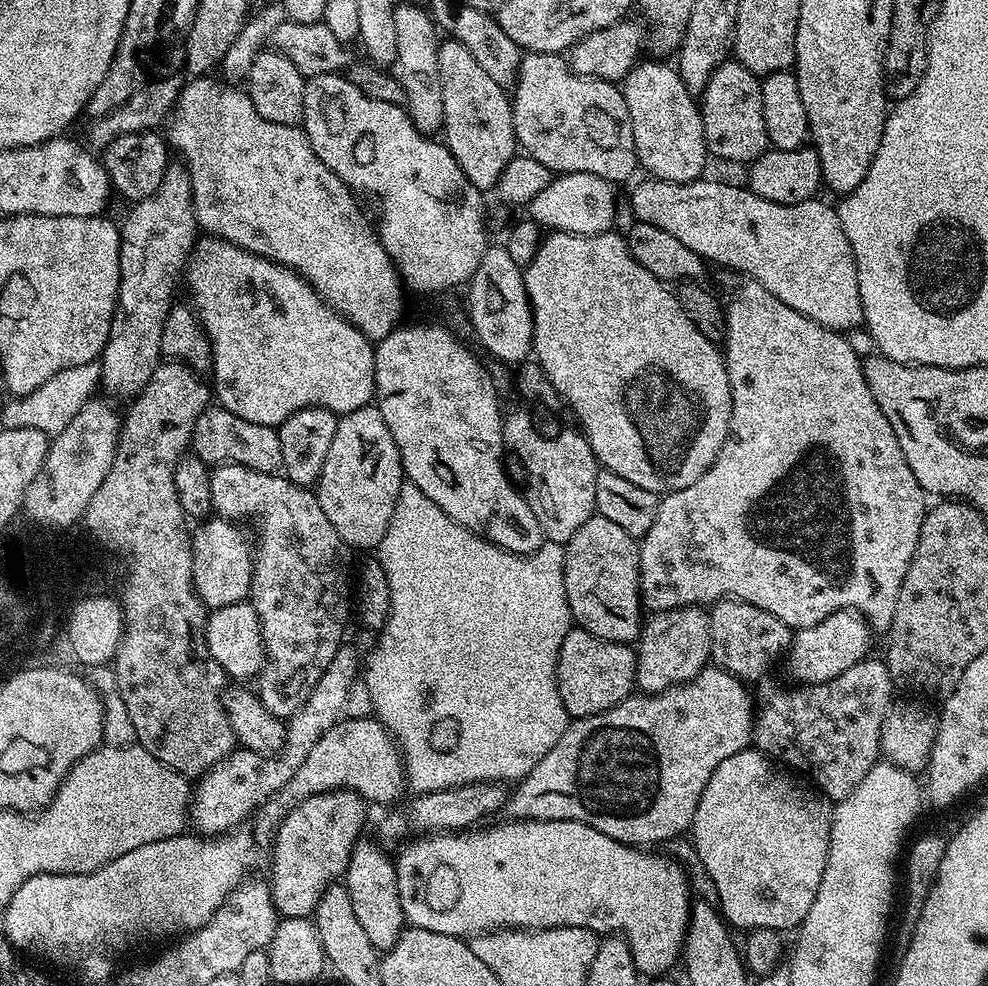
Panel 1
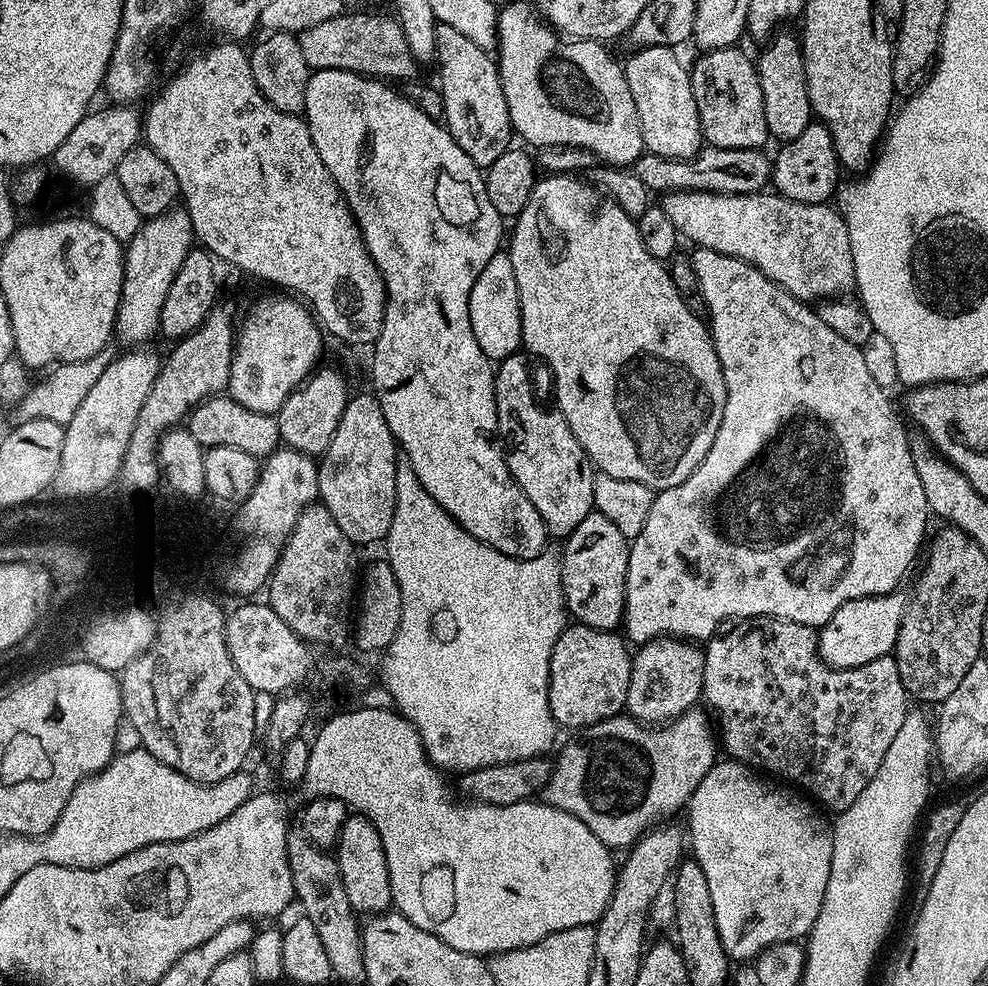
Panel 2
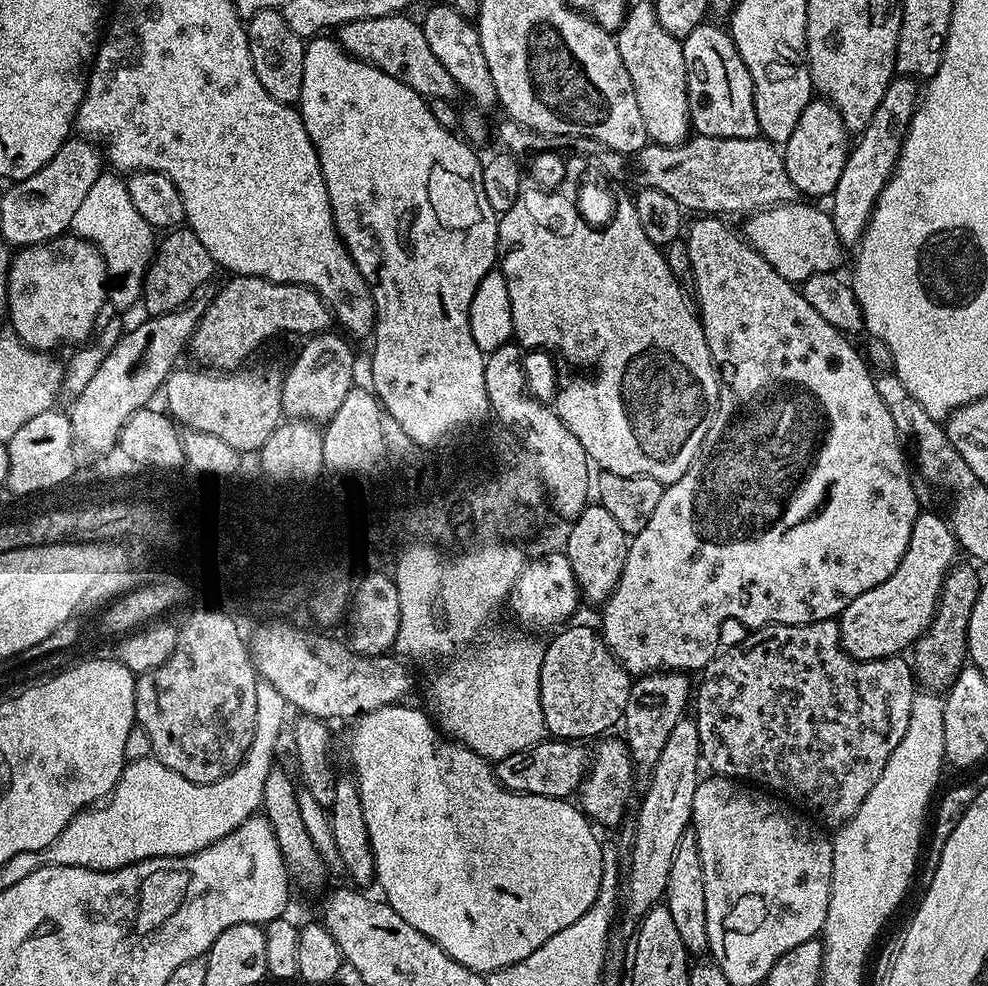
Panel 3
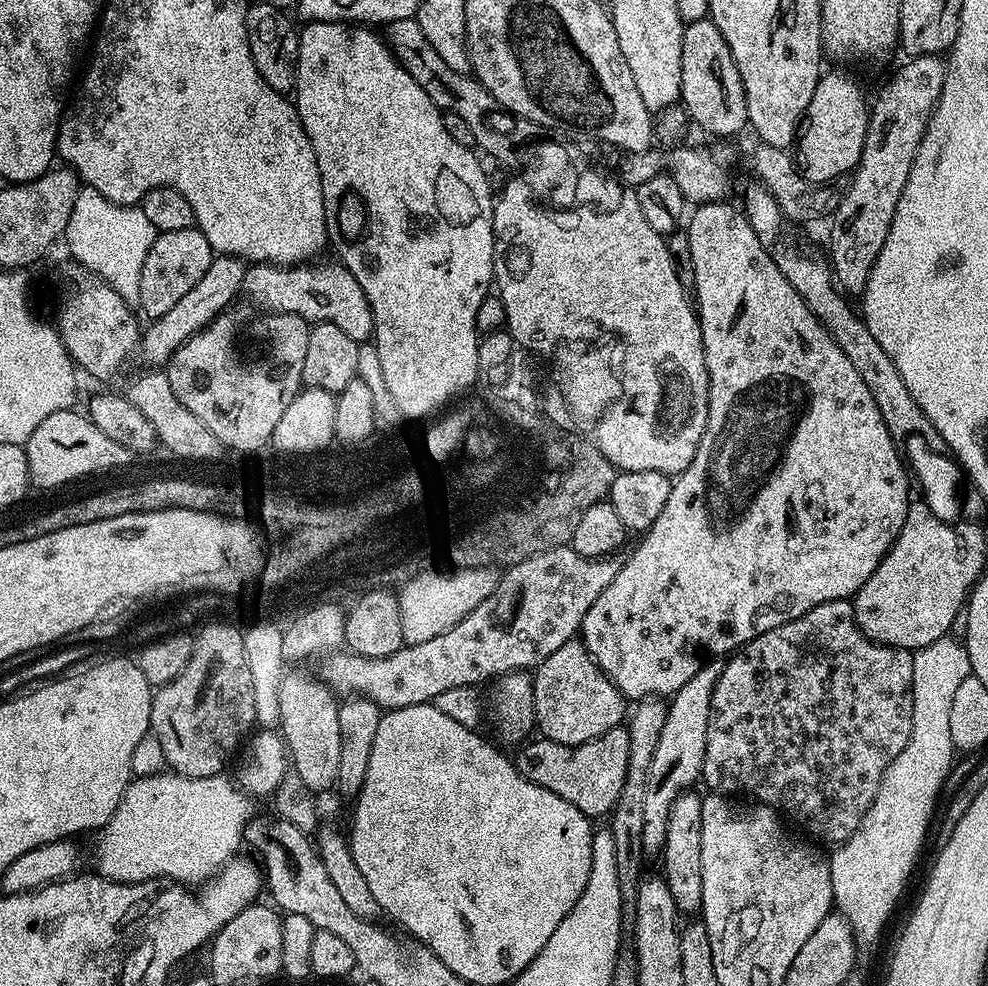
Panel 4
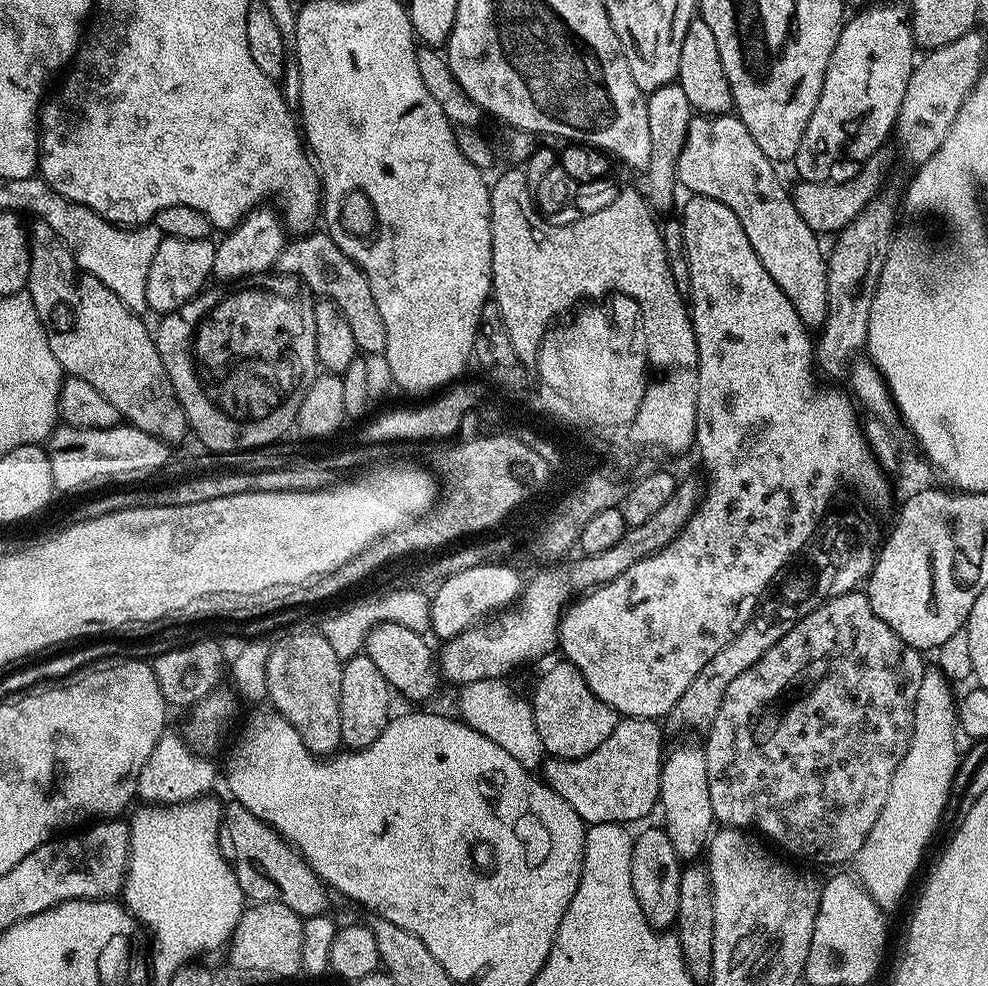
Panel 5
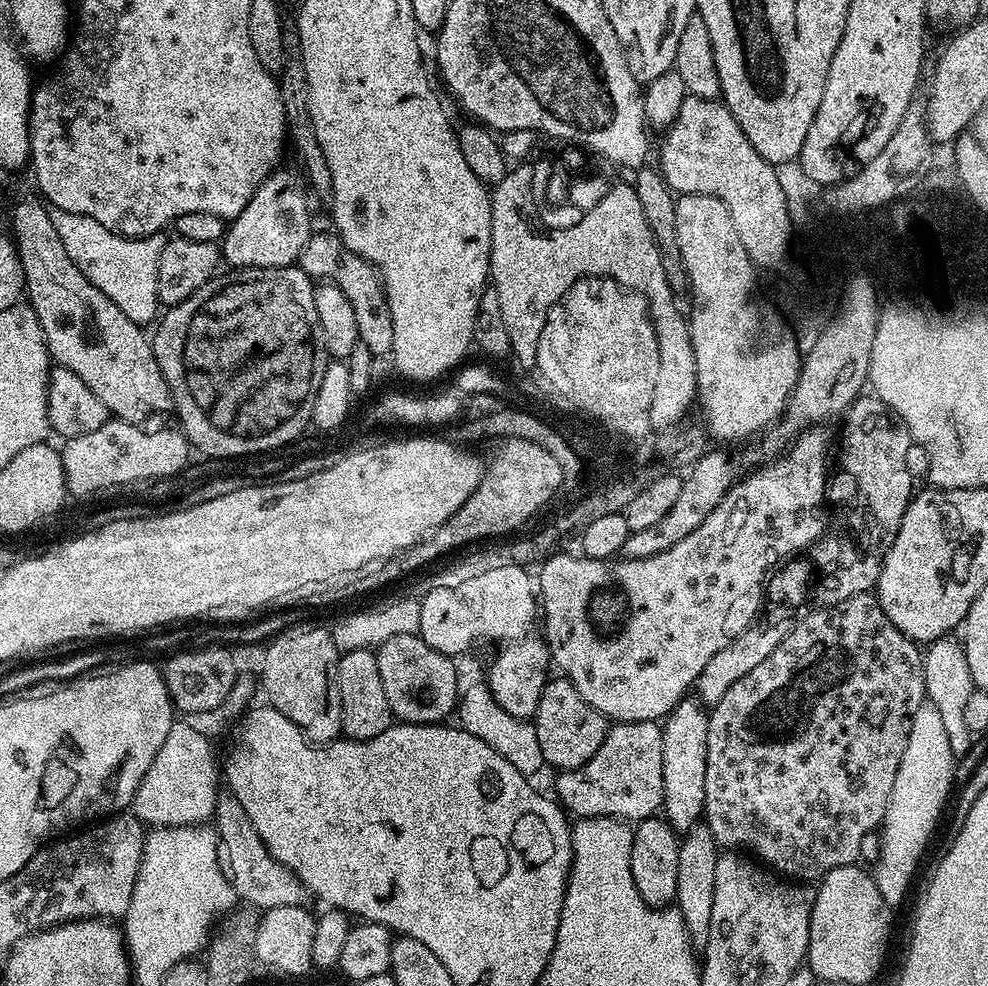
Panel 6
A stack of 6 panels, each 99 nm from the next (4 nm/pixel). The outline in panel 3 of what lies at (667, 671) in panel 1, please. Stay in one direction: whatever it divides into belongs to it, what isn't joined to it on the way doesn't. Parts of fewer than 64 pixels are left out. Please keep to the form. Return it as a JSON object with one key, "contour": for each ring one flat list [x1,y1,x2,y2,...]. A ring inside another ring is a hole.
{"contour":[[649,672,632,681,630,702,626,702,622,721,622,739,628,745,632,755,632,763,637,773,651,773,662,754,662,746,666,746,666,738,670,738,674,726,685,719,690,701,694,696,694,684,683,672]]}

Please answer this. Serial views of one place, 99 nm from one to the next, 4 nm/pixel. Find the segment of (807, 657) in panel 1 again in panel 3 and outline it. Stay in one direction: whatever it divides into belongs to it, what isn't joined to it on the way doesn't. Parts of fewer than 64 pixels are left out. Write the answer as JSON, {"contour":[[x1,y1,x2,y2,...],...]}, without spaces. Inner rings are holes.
{"contour":[[928,510,921,511,910,530,910,546,898,562,898,570,874,590,858,594,840,613,840,644,844,651,855,660,881,660,911,649,934,618,944,579,957,563,956,552,956,536,949,521]]}

